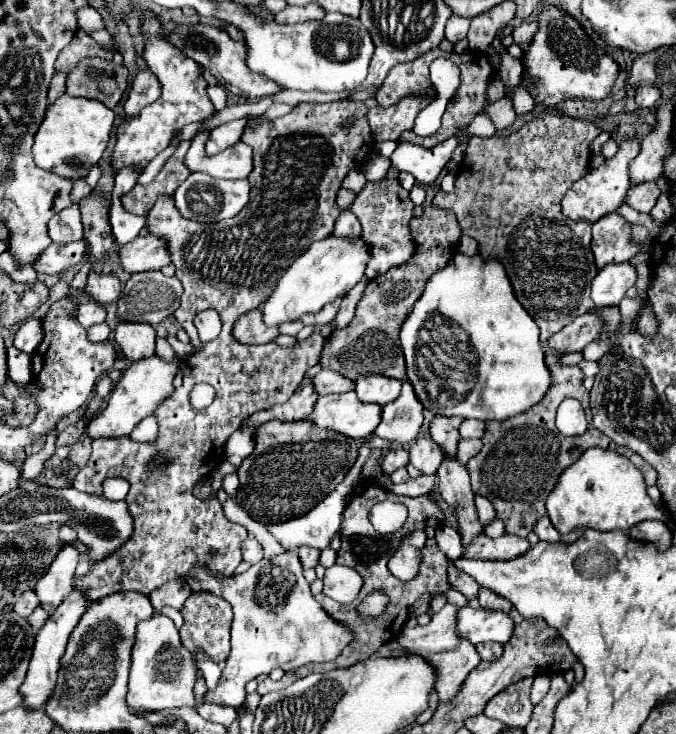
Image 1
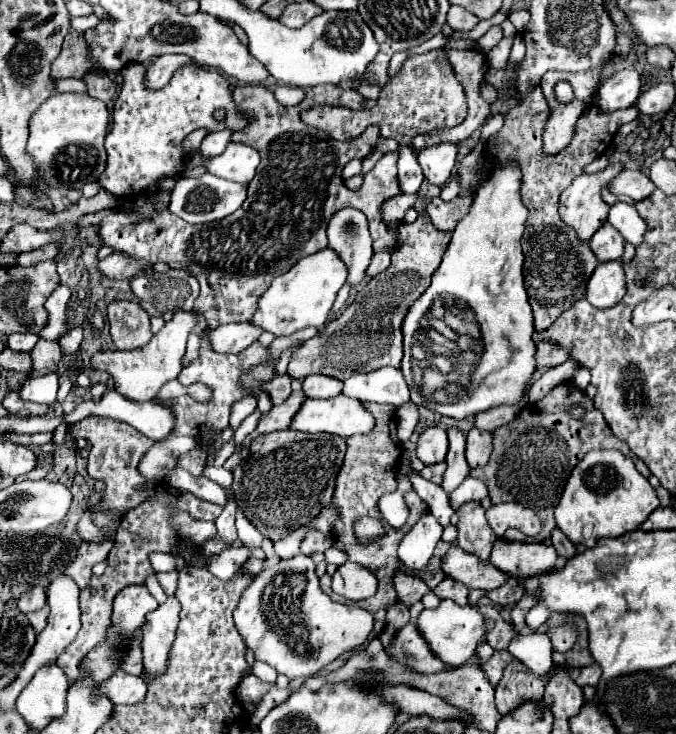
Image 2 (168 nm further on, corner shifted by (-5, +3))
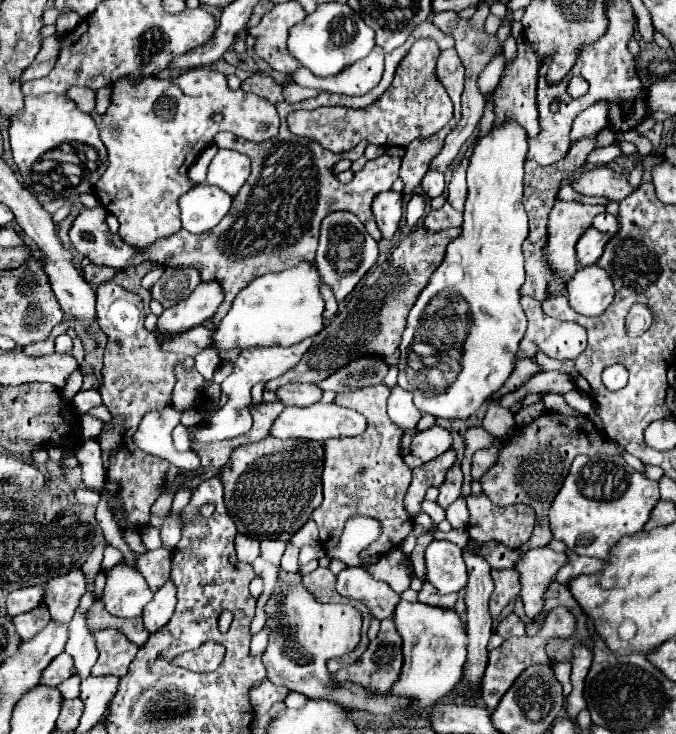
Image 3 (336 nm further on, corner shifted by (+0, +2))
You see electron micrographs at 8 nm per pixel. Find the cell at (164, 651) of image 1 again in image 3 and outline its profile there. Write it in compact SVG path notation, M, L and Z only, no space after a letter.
M169 580L165 586L161 586L161 590L155 594L153 602L149 602L143 608L143 622L149 634L155 634L157 630L161 630L169 618L173 616L175 610L175 586Z

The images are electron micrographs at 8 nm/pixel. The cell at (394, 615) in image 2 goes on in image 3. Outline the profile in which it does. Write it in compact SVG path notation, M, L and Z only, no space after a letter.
M363 566L345 568L337 574L337 592L343 598L363 602L377 620L393 620L399 594L385 582L375 580Z

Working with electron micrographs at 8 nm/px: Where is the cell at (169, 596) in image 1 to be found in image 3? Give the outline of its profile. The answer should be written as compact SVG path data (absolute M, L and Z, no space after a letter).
M159 548L159 550L149 550L147 554L137 558L137 568L153 592L157 592L157 588L161 588L165 580L169 580L171 557L171 550Z

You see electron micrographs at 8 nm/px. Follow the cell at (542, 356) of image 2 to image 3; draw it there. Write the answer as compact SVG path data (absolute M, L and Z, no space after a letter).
M517 358L513 374L507 378L503 388L497 394L493 394L493 396L503 396L503 394L509 394L509 392L517 390L527 378L531 378L531 376L535 376L539 372L541 372L541 368L539 368L539 364L533 358Z

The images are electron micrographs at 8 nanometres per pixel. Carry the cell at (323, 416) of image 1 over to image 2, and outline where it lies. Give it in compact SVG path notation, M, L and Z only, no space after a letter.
M336 395L332 399L306 399L294 415L290 429L304 433L332 433L352 437L370 433L374 417L356 399Z

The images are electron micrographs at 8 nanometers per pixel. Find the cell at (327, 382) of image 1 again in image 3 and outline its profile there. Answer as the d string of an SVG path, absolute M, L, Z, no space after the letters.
M287 384L277 390L277 396L287 406L309 406L321 400L323 390L317 384Z

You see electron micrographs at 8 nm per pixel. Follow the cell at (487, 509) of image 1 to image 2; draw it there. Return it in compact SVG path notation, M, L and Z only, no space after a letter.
M466 477L464 483L450 493L450 507L456 511L462 503L466 501L480 501L488 495L488 489L486 485L480 481L480 479L474 479L474 477Z

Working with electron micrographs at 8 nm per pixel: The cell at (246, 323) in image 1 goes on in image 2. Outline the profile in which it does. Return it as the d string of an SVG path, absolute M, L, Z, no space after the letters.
M230 323L230 325L220 325L216 329L206 331L206 339L214 351L240 353L248 345L252 345L260 333L262 329L250 323Z

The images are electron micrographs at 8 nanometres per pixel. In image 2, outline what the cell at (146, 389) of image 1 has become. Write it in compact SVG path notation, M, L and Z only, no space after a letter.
M178 311L166 325L152 337L152 341L142 349L132 351L98 351L90 357L90 363L98 371L108 371L116 383L116 391L130 401L154 401L160 387L176 379L182 371L182 357L186 351L188 335L192 333L194 325L198 323L196 311Z

